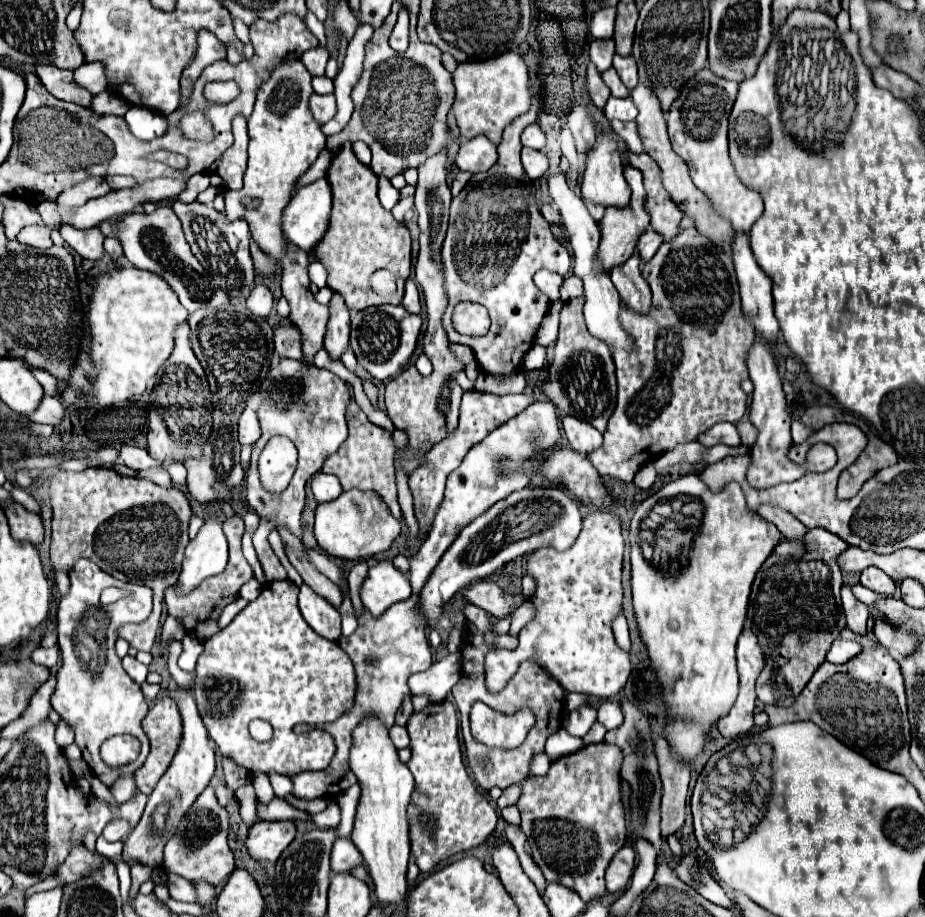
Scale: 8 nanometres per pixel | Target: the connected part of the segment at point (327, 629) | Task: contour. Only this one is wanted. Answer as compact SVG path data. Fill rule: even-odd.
M306 584L300 586L298 606L300 606L300 612L302 612L304 620L308 622L308 626L316 634L320 634L328 640L338 640L340 638L340 634L342 634L340 612Z

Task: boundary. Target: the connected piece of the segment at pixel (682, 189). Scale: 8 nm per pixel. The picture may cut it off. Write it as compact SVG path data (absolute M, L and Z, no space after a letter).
M638 84L632 92L630 92L636 108L638 108L638 116L636 116L636 122L638 122L638 132L640 132L640 138L644 142L644 148L646 148L646 154L662 168L662 182L664 182L664 188L670 192L670 196L674 198L674 202L680 206L680 210L688 216L694 218L696 222L696 228L708 236L710 240L718 240L726 246L730 246L732 242L732 236L734 236L734 230L730 226L730 222L726 218L720 218L720 214L716 214L716 210L712 210L712 202L708 202L706 194L702 190L698 190L688 174L688 164L672 150L670 146L670 138L668 138L668 132L666 132L666 118L664 118L664 112L660 110L660 102L656 102L656 94L652 94L652 90L648 90L648 86L644 84Z

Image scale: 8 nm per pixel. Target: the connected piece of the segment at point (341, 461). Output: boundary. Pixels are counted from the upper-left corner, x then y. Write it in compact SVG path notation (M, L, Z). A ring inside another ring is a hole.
M350 398L348 410L346 410L346 422L348 422L348 438L344 444L338 448L336 454L332 454L324 466L322 472L336 474L344 490L374 490L382 496L382 500L388 504L390 512L400 518L400 506L398 506L398 496L396 496L396 476L394 476L394 462L392 456L396 452L396 446L392 442L392 434L382 430L380 426L372 424L366 414L360 410L354 398Z

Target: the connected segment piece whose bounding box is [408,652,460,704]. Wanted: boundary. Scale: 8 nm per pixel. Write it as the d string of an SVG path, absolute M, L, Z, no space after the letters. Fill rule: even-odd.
M460 652L448 654L434 662L426 672L412 674L408 680L410 692L414 696L428 696L432 704L446 700L448 692L460 678Z

